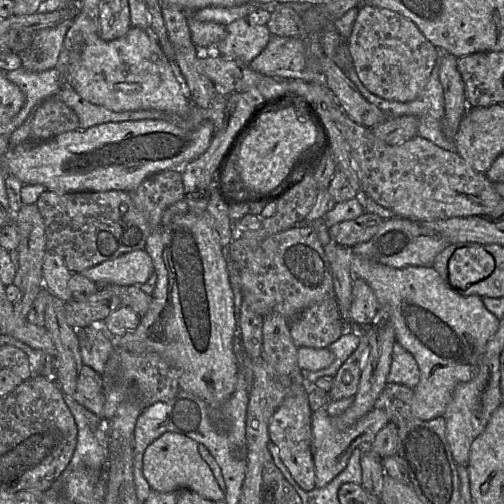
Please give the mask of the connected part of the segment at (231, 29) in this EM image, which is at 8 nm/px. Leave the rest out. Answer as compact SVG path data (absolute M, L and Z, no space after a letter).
M247 17L233 21L226 28L226 37L207 53L244 64L249 64L267 46L271 36L267 25L251 24Z

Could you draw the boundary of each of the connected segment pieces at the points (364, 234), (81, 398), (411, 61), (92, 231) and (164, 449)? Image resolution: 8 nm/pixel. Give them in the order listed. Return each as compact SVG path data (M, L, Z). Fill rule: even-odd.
M365 212L354 220L347 220L328 227L328 234L337 244L352 248L369 241L379 230L384 219L374 213Z
M83 365L78 375L73 399L96 416L102 417L105 395L101 374Z
M361 4L347 47L357 76L372 94L385 100L411 102L427 84L438 52L416 24L392 10Z
M47 190L40 195L36 204L45 225L47 251L61 256L72 273L81 273L85 269L123 254L144 250L146 240L151 233L146 216L137 209L130 193L126 191L56 193Z
M166 432L154 440L144 452L142 471L153 491L169 493L176 489L188 489L210 501L225 501L225 492L200 456L198 443L184 435Z

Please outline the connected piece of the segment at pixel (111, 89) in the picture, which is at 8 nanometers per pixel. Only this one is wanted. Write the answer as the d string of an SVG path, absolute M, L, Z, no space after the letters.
M131 27L124 36L111 41L103 40L99 33L89 36L80 61L69 66L67 84L84 100L114 112L155 109L185 117L192 106L180 76L174 72L174 63L166 57L150 27Z

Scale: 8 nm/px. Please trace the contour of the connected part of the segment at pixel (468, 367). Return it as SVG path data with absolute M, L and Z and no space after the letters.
M351 251L350 269L375 292L383 315L391 321L395 340L416 360L420 380L414 388L411 413L428 421L444 417L455 387L473 379L486 344L497 332L500 320L483 304L482 297L464 296L433 267L394 268Z

